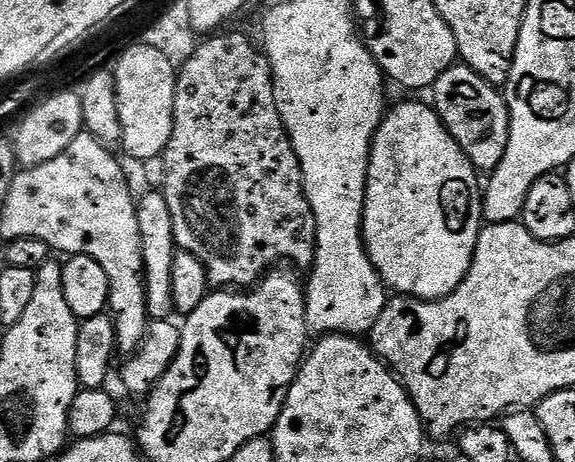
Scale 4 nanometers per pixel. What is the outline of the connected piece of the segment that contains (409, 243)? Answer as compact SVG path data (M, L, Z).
M429 103L426 104L398 104L389 109L386 115L382 118L382 124L378 127L378 133L374 135L374 146L370 149L370 169L366 175L366 205L364 206L364 214L362 215L362 240L366 244L366 253L368 258L372 262L372 266L380 274L382 283L386 285L387 289L391 293L400 295L400 296L413 296L416 300L442 300L448 294L452 294L460 286L460 282L464 282L464 278L468 274L470 269L470 263L474 257L474 251L476 250L476 242L478 241L478 236L482 233L484 227L484 217L482 214L482 201L484 199L483 189L480 187L480 180L478 184L479 173L476 171L473 164L470 163L470 160L462 152L462 148L454 139L452 134L448 131L442 124L442 120L438 117L437 112L434 111L433 107Z

